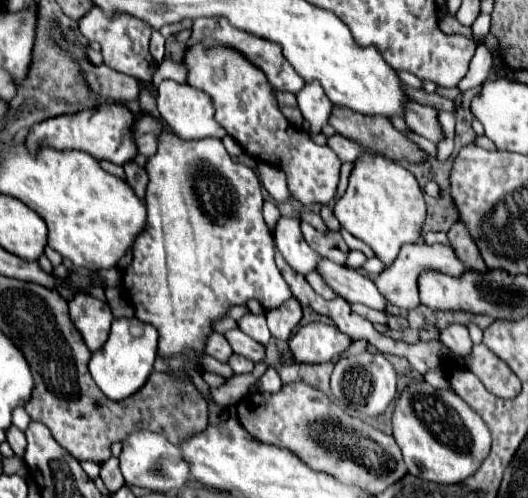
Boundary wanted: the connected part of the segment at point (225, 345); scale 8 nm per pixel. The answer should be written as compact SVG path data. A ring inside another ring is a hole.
M213 333L213 335L209 335L209 339L207 339L207 349L205 349L205 353L211 355L211 357L215 357L215 359L219 359L221 363L227 363L229 357L233 355L233 349L229 347L229 341L225 339L225 335Z

